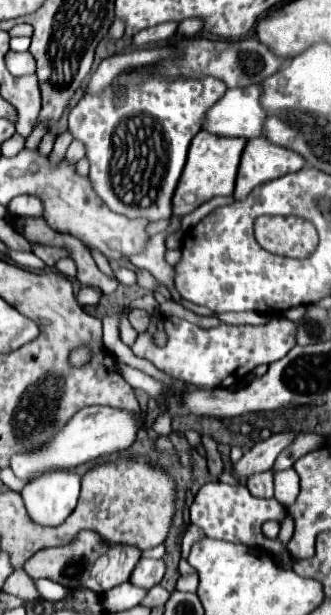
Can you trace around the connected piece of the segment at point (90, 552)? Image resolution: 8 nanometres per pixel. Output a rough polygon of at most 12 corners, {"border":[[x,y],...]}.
{"border":[[83,531],[69,545],[25,563],[47,577],[97,595],[131,577],[139,549],[107,547]]}

